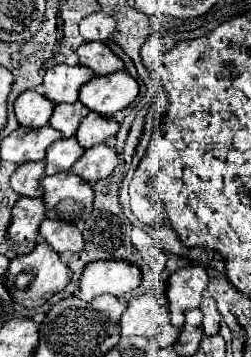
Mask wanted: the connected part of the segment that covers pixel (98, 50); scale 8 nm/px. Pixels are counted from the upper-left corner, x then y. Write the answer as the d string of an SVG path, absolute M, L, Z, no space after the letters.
M85 42L77 48L77 54L79 64L91 68L95 76L105 76L123 70L123 62L103 42Z

